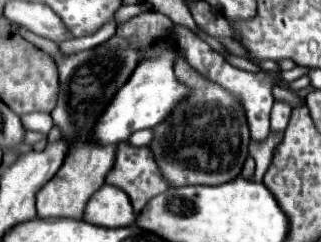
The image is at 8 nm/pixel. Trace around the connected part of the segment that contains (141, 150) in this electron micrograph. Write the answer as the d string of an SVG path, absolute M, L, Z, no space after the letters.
M129 141L119 143L115 165L105 181L129 195L135 215L143 211L149 199L171 187L163 177L151 147L133 147Z

